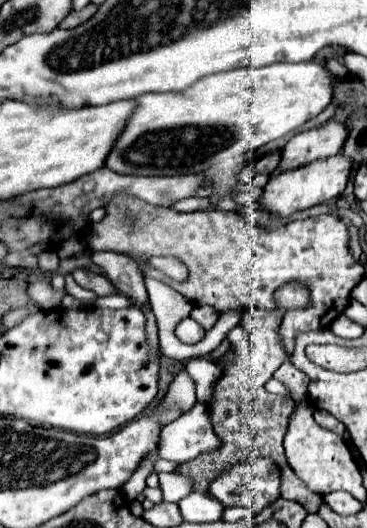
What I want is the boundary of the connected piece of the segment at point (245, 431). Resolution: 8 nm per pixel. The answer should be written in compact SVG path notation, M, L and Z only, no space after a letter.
M245 310L241 326L245 332L253 332L255 336L265 338L255 338L257 350L253 348L253 354L249 360L237 360L229 368L223 370L223 376L219 378L215 392L213 392L213 402L209 406L211 414L211 424L221 440L221 446L211 452L201 452L195 460L189 460L181 464L175 472L191 478L193 482L193 492L205 494L211 480L217 478L227 466L239 464L249 460L251 456L269 456L273 458L283 474L283 484L281 484L281 496L287 500L299 502L307 512L317 512L321 506L321 496L315 492L309 492L305 484L295 476L291 466L285 460L285 450L283 450L283 436L287 432L289 416L293 412L293 400L287 396L277 396L269 394L265 390L267 380L273 376L273 372L283 364L285 352L279 344L279 322L281 322L281 312L279 310Z

